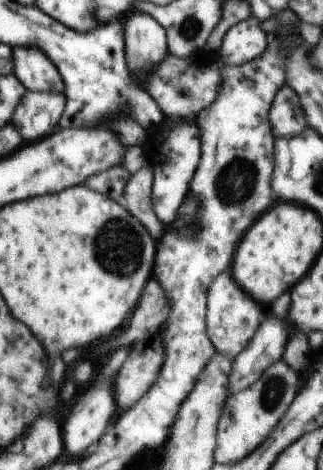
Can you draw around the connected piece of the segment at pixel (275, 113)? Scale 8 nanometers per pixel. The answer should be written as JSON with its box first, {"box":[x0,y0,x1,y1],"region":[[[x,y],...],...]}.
{"box":[269,86,307,138],"region":[[[283,86],[275,96],[269,122],[277,138],[296,136],[307,126],[305,111],[301,108],[299,96],[289,86]]]}

